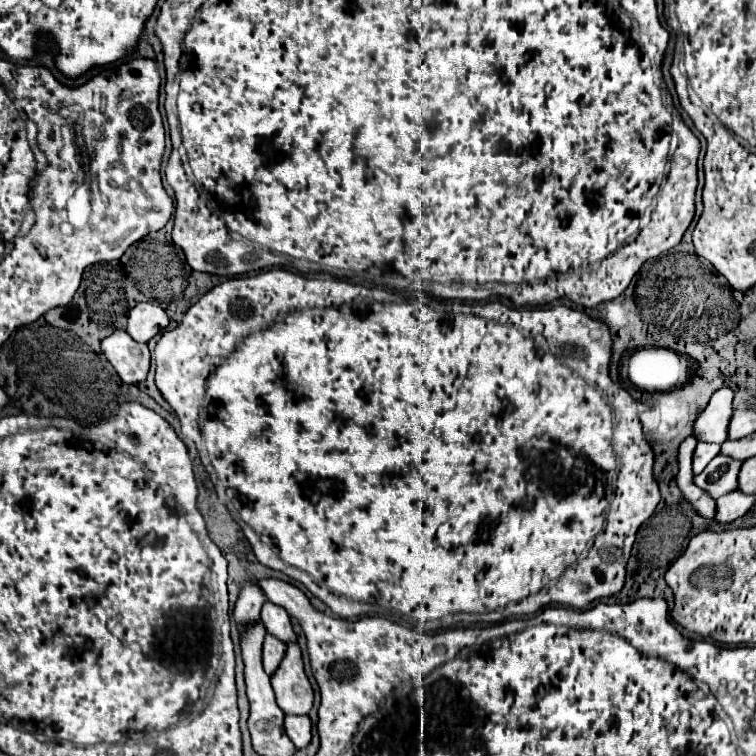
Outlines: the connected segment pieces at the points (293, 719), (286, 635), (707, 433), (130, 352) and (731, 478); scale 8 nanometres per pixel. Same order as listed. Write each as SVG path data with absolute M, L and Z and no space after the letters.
M285 716L285 734L291 738L297 750L311 742L311 720L309 716Z
M265 602L263 610L261 610L261 622L265 626L265 632L275 636L283 644L295 642L295 632L291 628L291 618L285 610L281 610L281 606L273 606L271 602Z
M727 386L719 388L707 408L699 414L695 422L695 434L701 442L717 442L723 444L727 440L729 420L733 416L733 396L735 392Z
M115 330L101 342L105 358L125 384L141 384L149 372L149 348L135 342L127 332Z
M719 454L709 462L705 472L695 476L697 486L707 490L707 494L713 494L713 498L719 498L721 494L727 494L729 490L735 490L739 484L739 470L743 466L743 460Z

